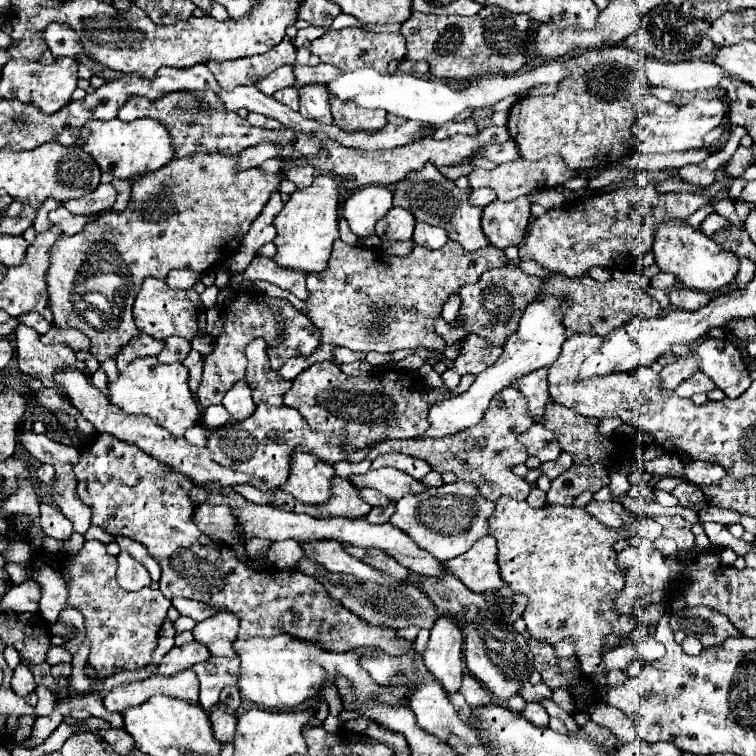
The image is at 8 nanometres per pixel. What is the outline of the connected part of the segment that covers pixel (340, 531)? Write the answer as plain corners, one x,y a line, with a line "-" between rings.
208,491
212,505
230,505
240,519
240,527
244,537
260,537
268,541
282,541
282,539
296,539
298,543
310,543
310,541
338,541
340,545
354,545
354,547
364,547
364,549
380,549
388,555
392,555
402,567
418,573
418,575
444,575
442,565
438,563
436,557
432,557
428,551
420,549
404,531
394,527
392,523
384,525
370,525
366,519
346,519
346,517
332,517
332,519
314,519
304,513
290,513
272,505
256,505
246,499
224,499
220,491

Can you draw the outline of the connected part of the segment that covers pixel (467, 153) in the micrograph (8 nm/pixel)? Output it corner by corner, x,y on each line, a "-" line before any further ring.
484,127
478,131
478,135
454,135
444,141
436,141
432,137
424,137
412,145
404,147
394,147
386,151
360,151
360,149
348,149
344,145
338,145
332,139
320,139
316,135
306,135
302,131
296,131
296,135
302,135
294,149
302,153
304,159
296,159
302,163
308,163
316,169
324,169
330,173
336,173
346,189
360,189
364,185
394,185
402,181
410,171
418,171
426,163
432,163
436,169
440,167
454,167
460,165
462,161
472,161
480,155
484,145
488,143
504,143
510,139
506,127

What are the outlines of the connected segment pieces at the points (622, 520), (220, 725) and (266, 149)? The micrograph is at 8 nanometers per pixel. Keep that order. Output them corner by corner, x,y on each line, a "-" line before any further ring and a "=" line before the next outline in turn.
588,501
588,505
584,507
588,515
596,517
600,523
604,523
606,527
624,527
632,523
632,515
628,515
628,511
624,511
624,507
620,507
620,503
616,501
=
216,707
216,711
210,711
210,721
214,727
214,735
220,743
234,741
234,735
236,735
236,717
234,715
=
272,141
252,145
246,151
242,151
242,155
240,155
240,167
260,167
266,159
278,157
278,153
280,153
280,145
272,143

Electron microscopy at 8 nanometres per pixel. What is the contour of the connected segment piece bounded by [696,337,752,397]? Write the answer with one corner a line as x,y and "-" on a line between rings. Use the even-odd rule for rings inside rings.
708,337
698,347
696,353
700,357
700,371
704,371
728,397
740,397
752,383
750,373
744,371
742,357
730,357
730,341

